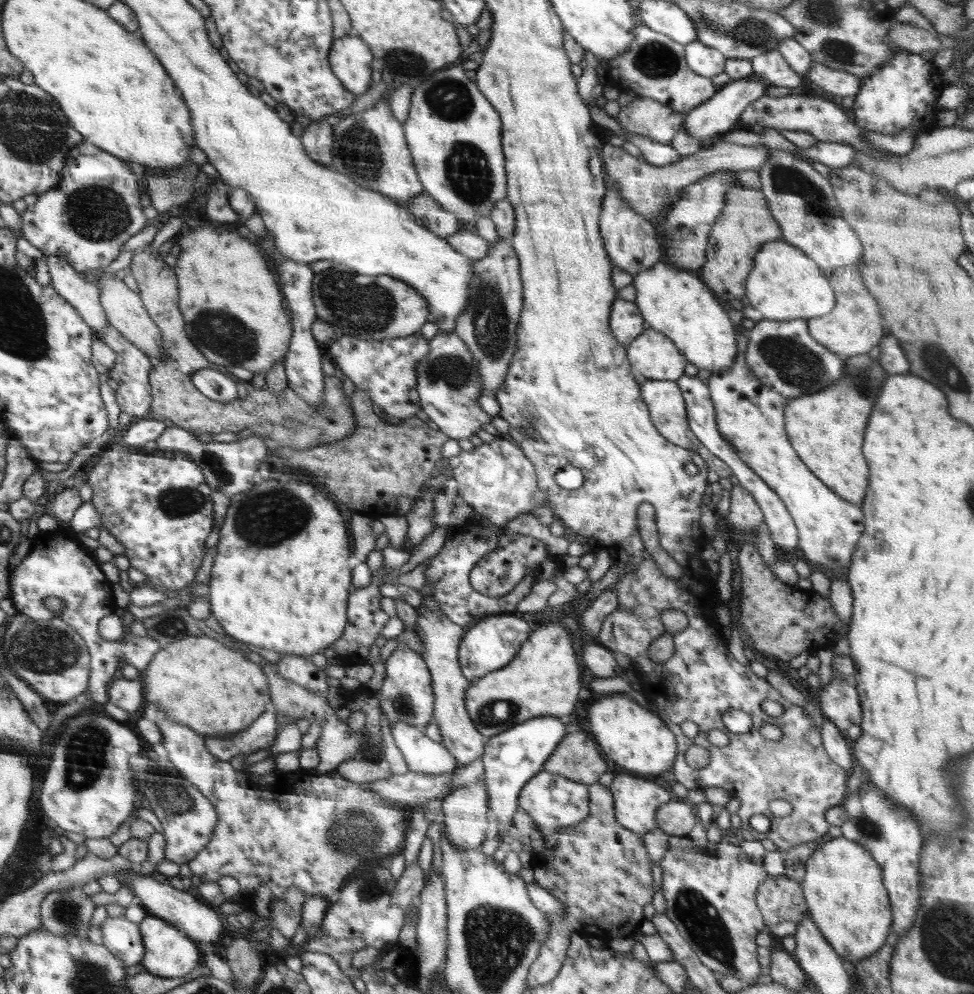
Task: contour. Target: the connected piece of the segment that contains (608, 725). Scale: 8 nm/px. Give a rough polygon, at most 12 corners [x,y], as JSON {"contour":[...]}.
{"contour":[[622,694],[590,696],[606,758],[632,774],[672,768],[676,740]]}

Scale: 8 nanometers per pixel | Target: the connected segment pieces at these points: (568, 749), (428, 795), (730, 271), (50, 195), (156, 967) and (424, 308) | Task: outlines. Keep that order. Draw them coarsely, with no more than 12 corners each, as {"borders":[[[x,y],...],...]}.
{"borders":[[[581,730],[570,733],[546,771],[593,785],[608,764]],[[392,775],[362,785],[396,806],[452,794],[452,775]],[[732,188],[702,279],[741,300],[757,254],[782,240],[763,193]],[[85,142],[23,236],[82,274],[151,222],[141,172]],[[164,918],[141,924],[142,963],[164,978],[203,964],[200,942]],[[334,262],[313,280],[336,338],[404,338],[429,301],[387,275]]]}

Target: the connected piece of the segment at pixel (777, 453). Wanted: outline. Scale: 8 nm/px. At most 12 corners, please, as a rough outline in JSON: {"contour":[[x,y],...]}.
{"contour":[[738,356],[712,372],[717,427],[782,499],[799,549],[849,573],[864,508],[794,450],[785,395]]}

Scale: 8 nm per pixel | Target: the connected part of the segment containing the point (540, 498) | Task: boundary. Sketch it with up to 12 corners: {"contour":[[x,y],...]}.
{"contour":[[509,437],[448,459],[457,496],[476,516],[445,542],[424,576],[459,626],[510,613],[469,574],[501,527],[546,505],[534,465]]}

